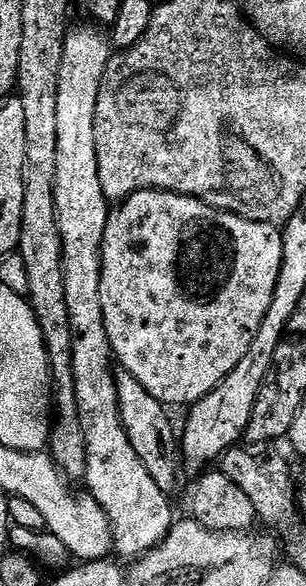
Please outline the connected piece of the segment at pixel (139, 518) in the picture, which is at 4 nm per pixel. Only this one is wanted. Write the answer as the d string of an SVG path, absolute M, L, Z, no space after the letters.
M77 28L65 33L65 45L63 46L63 66L59 66L59 99L57 100L57 133L59 133L59 154L55 162L55 210L57 211L57 221L59 222L59 234L63 242L63 286L67 290L67 314L71 322L71 338L73 339L73 377L75 378L75 402L77 403L77 417L83 426L83 438L85 439L85 449L87 450L87 466L83 483L86 484L88 495L95 497L99 502L99 506L103 506L103 510L109 519L109 525L113 527L113 542L115 545L116 555L121 556L137 556L133 558L144 558L148 556L152 548L157 548L168 537L170 530L173 529L175 523L175 515L173 516L173 508L170 497L163 494L163 490L159 490L159 486L155 486L155 478L151 478L151 474L147 474L147 466L143 466L143 462L139 462L139 454L135 450L135 446L131 442L131 438L127 438L127 430L123 426L123 418L119 410L119 394L117 393L117 377L115 375L115 357L113 347L107 338L107 326L103 322L103 298L99 298L99 282L101 281L101 247L103 246L103 234L107 230L107 222L109 221L109 213L111 211L111 202L103 194L103 186L99 182L99 154L95 154L95 106L99 102L99 86L103 86L103 74L107 70L107 62L111 55L111 44L108 39L105 40L96 32L98 29L93 28Z

